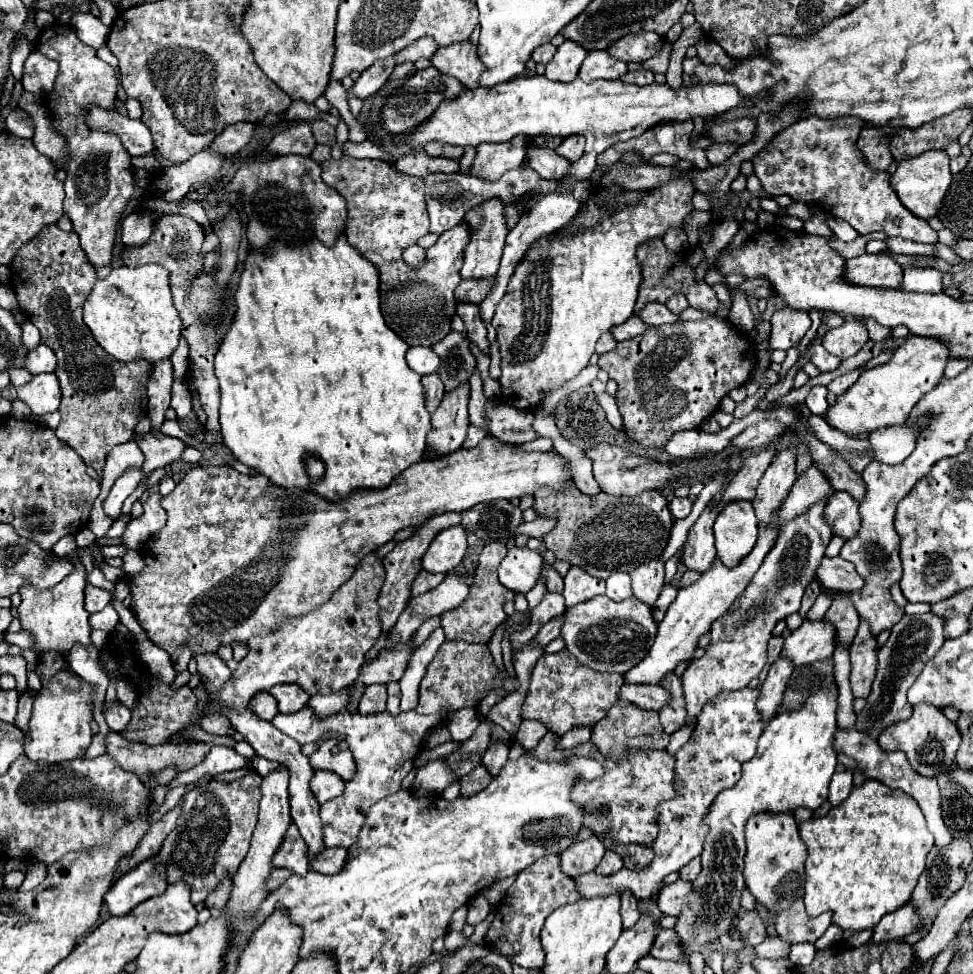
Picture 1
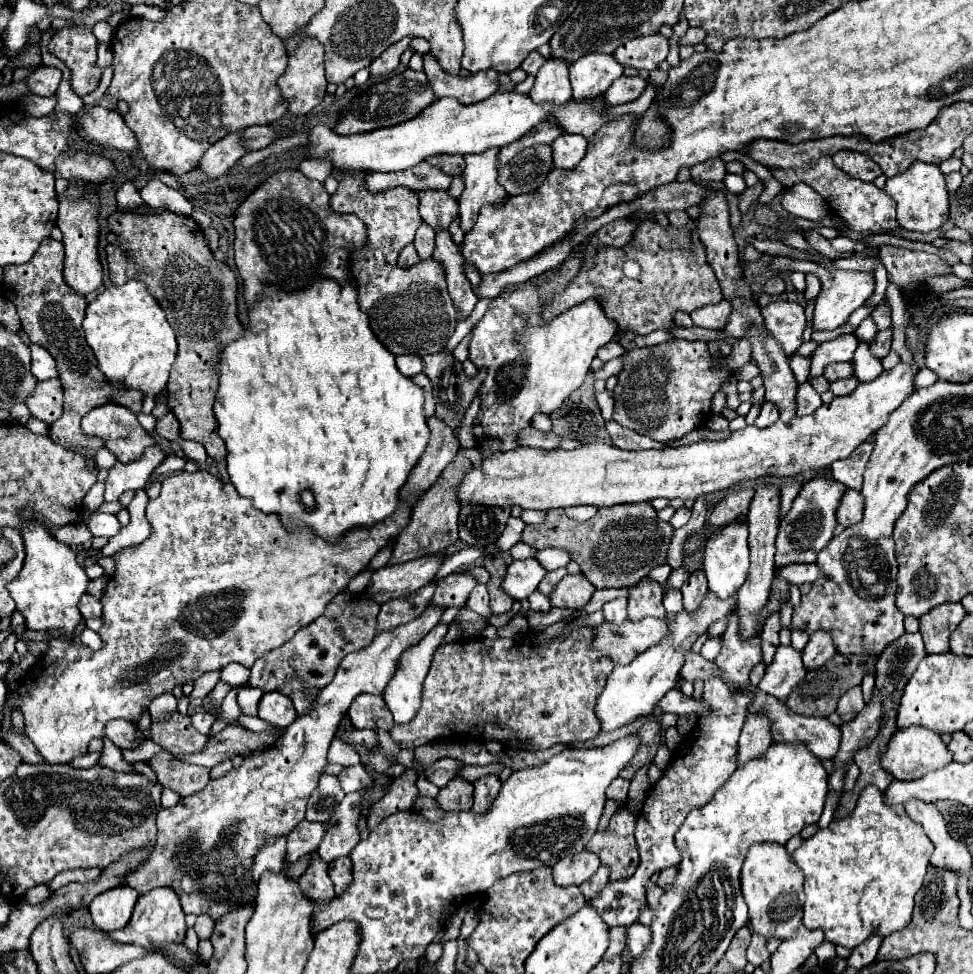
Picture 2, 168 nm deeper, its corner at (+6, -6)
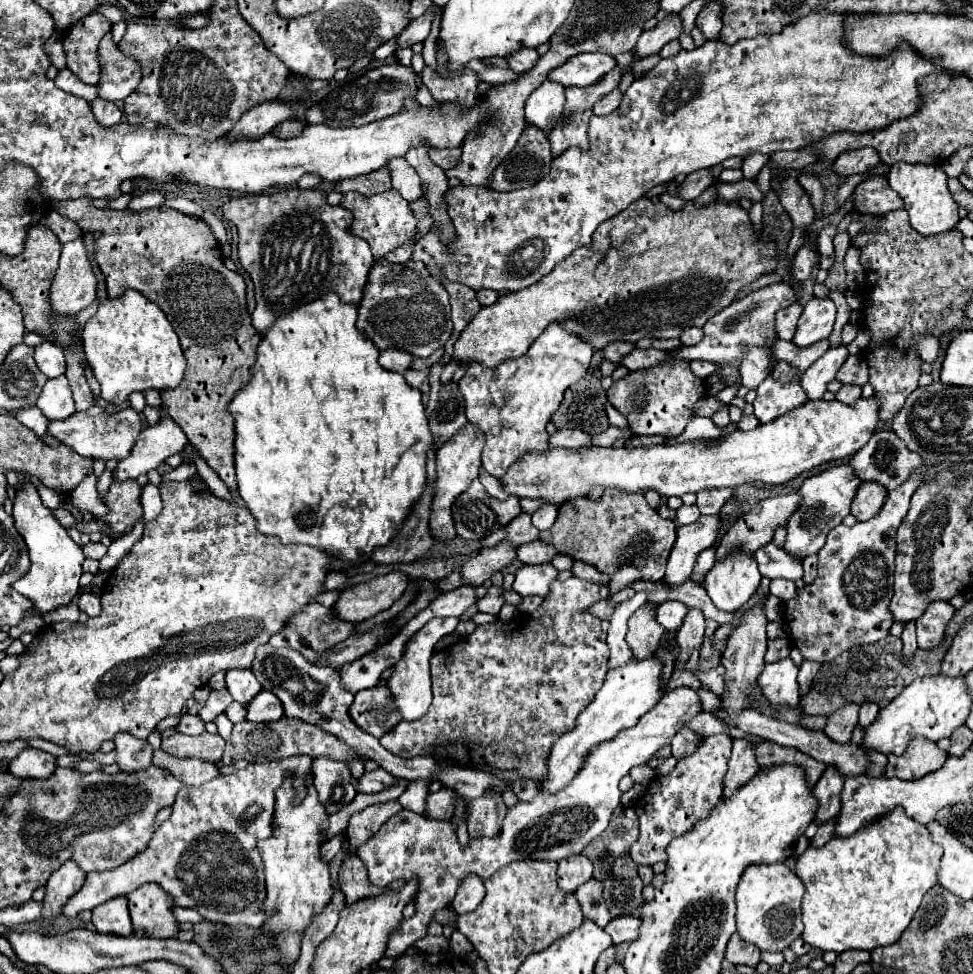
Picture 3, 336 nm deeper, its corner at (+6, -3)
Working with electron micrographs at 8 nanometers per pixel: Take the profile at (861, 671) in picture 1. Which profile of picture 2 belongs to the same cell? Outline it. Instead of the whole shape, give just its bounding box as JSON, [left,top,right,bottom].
[837,686,865,722]

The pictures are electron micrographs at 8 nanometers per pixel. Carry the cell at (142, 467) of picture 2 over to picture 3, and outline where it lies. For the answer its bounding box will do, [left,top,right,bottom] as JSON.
[113,409,189,481]

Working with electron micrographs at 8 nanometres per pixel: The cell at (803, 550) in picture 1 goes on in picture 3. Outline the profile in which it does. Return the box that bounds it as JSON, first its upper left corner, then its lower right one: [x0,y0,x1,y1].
[785,465,863,557]

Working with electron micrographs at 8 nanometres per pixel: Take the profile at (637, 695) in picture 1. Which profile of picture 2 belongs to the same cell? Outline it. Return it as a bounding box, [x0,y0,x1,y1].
[657,690,707,716]

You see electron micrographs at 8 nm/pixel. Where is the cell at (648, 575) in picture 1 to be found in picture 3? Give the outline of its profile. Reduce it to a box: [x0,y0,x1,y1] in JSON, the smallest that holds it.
[627,603,665,659]

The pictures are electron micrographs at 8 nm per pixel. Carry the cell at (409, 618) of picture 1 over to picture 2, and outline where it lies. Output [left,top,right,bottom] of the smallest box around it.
[431,572,477,608]

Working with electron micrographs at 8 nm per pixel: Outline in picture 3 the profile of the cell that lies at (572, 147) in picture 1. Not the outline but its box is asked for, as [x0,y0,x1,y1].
[547,109,593,157]

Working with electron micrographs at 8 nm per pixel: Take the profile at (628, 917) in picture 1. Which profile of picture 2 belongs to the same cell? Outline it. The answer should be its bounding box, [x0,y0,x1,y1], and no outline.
[603,926,627,958]

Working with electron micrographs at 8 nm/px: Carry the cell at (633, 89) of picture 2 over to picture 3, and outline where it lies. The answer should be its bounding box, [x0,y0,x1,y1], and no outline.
[593,89,621,115]

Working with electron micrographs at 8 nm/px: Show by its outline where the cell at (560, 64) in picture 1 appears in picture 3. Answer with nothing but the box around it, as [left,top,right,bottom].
[525,81,565,133]

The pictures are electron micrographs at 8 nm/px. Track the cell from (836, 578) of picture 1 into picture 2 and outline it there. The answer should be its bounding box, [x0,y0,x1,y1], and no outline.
[779,564,825,586]

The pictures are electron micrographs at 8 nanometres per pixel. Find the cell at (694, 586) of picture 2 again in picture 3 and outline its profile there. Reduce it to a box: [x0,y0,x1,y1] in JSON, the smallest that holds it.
[675,609,705,669]

